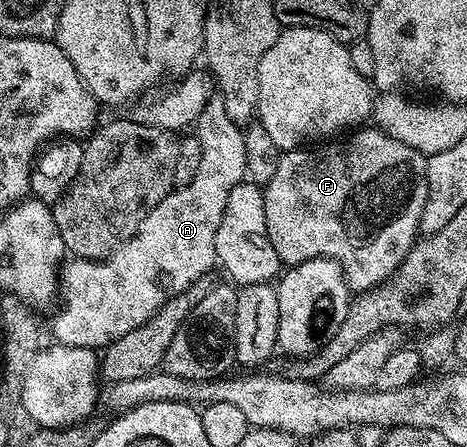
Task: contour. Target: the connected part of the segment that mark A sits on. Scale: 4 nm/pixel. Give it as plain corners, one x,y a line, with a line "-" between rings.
216,92
208,104
204,104
204,112
200,112
196,123
196,136
200,140
200,168
192,184
179,186
164,196
164,200
144,216
144,224
140,224
137,232
116,252
97,262
74,258
61,267
60,298
63,302
50,322
53,341
57,345
105,348
124,336
124,332
140,328
140,324
147,322
165,302
182,294
196,280
207,277
210,269
215,269
216,228
220,228
232,188
246,178
244,130
236,125
232,116
228,116
221,94

